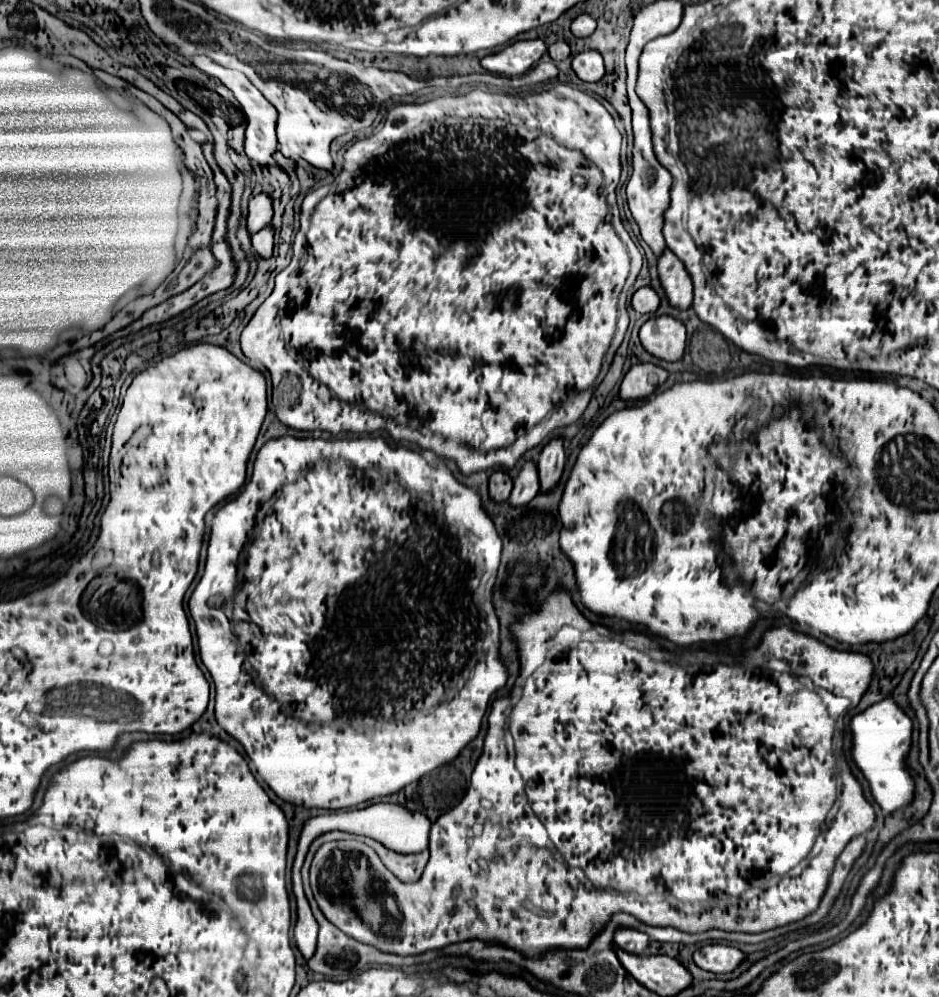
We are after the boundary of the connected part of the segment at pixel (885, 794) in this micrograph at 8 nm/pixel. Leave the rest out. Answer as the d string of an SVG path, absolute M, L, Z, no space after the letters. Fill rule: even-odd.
M887 697L865 711L857 713L851 723L851 759L863 773L873 793L873 799L885 813L893 813L895 809L907 805L913 799L913 779L905 769L905 755L911 745L911 719L897 707L897 703Z

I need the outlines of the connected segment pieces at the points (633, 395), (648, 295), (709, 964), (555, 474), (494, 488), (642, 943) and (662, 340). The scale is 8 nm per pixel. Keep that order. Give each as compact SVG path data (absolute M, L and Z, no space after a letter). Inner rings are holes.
M635 363L621 383L621 397L623 399L641 399L651 395L665 379L667 369L655 363Z
M645 285L645 287L639 287L635 293L633 293L633 301L631 301L633 309L637 313L655 313L657 307L659 307L659 295L655 293L655 289L651 285Z
M723 943L703 945L693 953L693 961L701 969L711 971L715 975L731 973L743 959L745 959L745 953L741 953L739 949L735 949L731 945L723 945Z
M555 437L555 439L551 439L551 441L543 447L541 457L539 457L539 461L537 461L541 491L549 491L551 487L555 487L555 483L559 481L559 477L561 477L561 473L563 473L563 465L565 465L563 439L561 439L561 437Z
M497 469L489 477L489 493L495 501L507 501L513 491L513 479L507 475L507 471Z
M617 929L615 943L629 953L643 955L645 947L649 943L649 937L647 937L647 933L641 933L641 931L635 931L635 929Z
M671 315L649 317L639 331L643 347L665 361L677 361L685 349L685 325Z

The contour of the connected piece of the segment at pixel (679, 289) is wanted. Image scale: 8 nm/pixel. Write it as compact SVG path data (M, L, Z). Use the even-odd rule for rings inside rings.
M665 249L665 253L659 257L659 279L671 305L679 309L687 309L691 305L693 283L685 265L681 265L681 259L669 249Z

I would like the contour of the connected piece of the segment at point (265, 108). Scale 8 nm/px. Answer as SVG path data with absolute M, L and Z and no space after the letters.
M193 57L191 59L193 65L197 65L203 73L211 75L211 77L217 77L225 87L229 87L233 91L233 95L237 97L243 113L245 113L245 119L247 119L247 131L245 131L245 153L247 157L253 161L253 163L259 163L259 165L267 165L271 163L271 155L277 151L277 137L275 137L275 121L277 121L277 111L275 107L253 87L253 83L239 71L231 71L231 69L225 69L217 63L213 63L209 57Z

